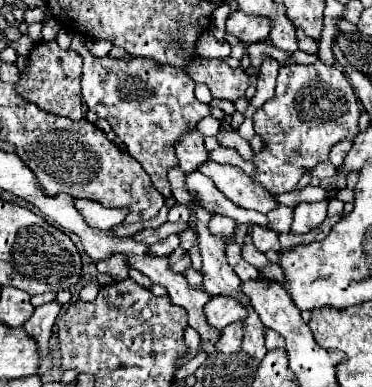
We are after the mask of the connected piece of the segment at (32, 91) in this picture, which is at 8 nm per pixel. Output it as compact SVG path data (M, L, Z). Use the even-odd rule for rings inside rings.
M55 41L35 43L29 57L29 69L21 73L21 79L17 81L17 91L25 99L31 99L33 103L45 107L51 113L79 121L87 113L87 105L81 97L81 69L83 57L73 49L63 51Z

